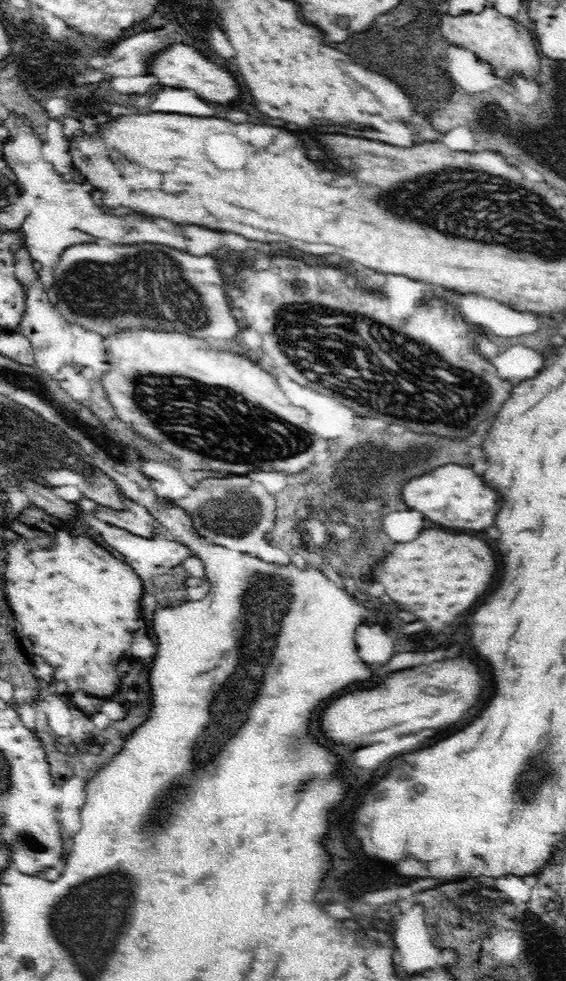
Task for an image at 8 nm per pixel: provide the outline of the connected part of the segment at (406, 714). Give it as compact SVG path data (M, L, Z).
M462 656L444 658L418 668L392 672L374 690L358 690L334 700L322 716L322 728L332 742L358 748L380 742L384 736L376 736L376 732L386 732L386 736L402 736L420 728L452 726L470 706L476 704L480 686L482 674L472 660Z

